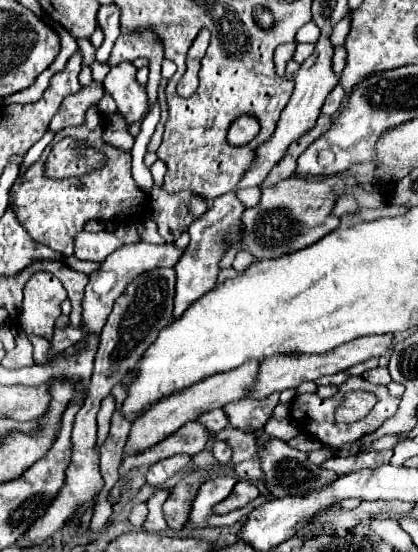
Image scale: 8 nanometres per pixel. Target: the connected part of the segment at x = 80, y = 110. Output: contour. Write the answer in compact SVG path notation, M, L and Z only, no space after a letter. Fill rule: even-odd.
M93 80L89 86L85 86L79 92L67 96L61 102L61 108L57 110L57 114L53 116L49 130L59 132L59 130L63 130L67 126L79 126L79 124L83 124L85 112L89 110L89 106L97 106L99 100L103 98L103 94L105 94L103 84L97 82L97 80Z

